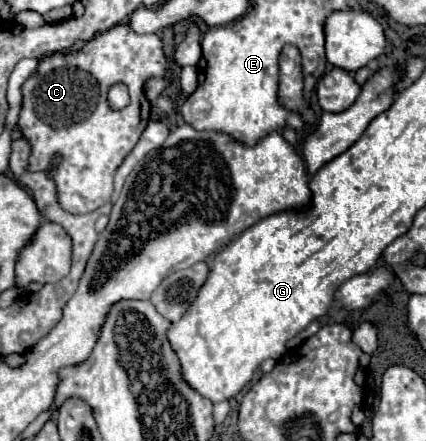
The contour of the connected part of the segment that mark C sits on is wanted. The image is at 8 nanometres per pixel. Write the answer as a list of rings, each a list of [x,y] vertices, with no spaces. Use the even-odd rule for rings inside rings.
[[[115,25],[113,29],[109,29],[109,31],[105,31],[105,33],[99,33],[97,37],[93,37],[91,41],[87,41],[79,51],[55,53],[55,55],[51,55],[51,57],[41,59],[39,65],[37,65],[37,69],[35,69],[35,73],[23,83],[23,91],[21,91],[21,93],[23,93],[23,105],[21,105],[21,111],[19,111],[17,127],[21,129],[21,135],[23,135],[23,137],[29,141],[29,145],[31,145],[31,155],[29,155],[29,161],[27,161],[27,169],[29,169],[29,171],[47,171],[47,169],[49,169],[49,163],[51,163],[51,157],[53,157],[55,153],[61,153],[63,161],[61,161],[61,165],[55,169],[53,179],[55,179],[55,183],[57,183],[59,203],[61,203],[61,207],[63,207],[65,211],[69,211],[69,213],[89,213],[89,211],[95,211],[97,207],[101,207],[103,203],[109,201],[111,191],[113,191],[113,175],[115,175],[115,169],[121,165],[121,161],[127,157],[127,153],[137,145],[137,141],[139,141],[143,129],[145,129],[147,123],[149,123],[151,103],[147,101],[147,97],[145,97],[145,93],[143,93],[143,83],[145,83],[149,77],[163,77],[163,73],[166,72],[166,67],[167,58],[163,51],[163,41],[161,41],[157,35],[137,35],[137,33],[133,33],[127,25]],[[115,83],[127,85],[129,95],[131,95],[131,103],[129,103],[127,107],[119,109],[119,111],[117,111],[117,109],[111,109],[111,105],[109,105],[109,101],[107,101],[107,91],[109,91]]]

